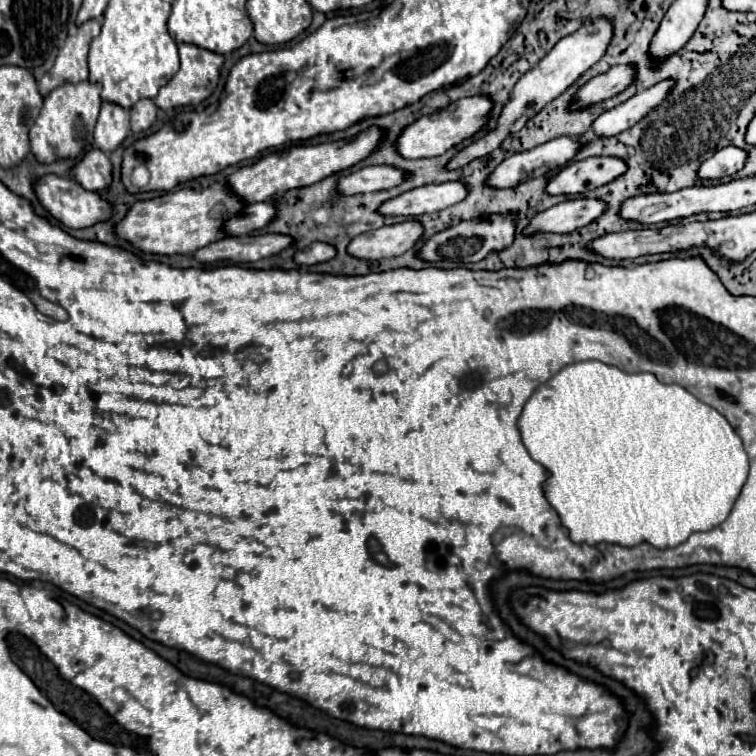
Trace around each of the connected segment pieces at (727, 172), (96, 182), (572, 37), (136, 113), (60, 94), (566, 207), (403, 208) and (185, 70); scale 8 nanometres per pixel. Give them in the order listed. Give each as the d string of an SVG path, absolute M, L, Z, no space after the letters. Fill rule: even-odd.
M727 146L727 148L715 152L709 160L705 160L701 164L699 178L719 180L719 178L725 178L725 176L733 176L735 172L739 172L745 166L747 158L749 158L749 154L743 148Z
M97 148L87 152L71 174L85 190L93 190L93 192L103 192L111 188L113 182L113 166L107 154L103 154Z
M595 18L587 24L583 24L577 32L561 38L553 50L535 66L531 68L529 72L525 72L519 82L515 84L513 88L513 94L511 94L511 100L509 104L503 108L499 120L497 120L497 130L495 132L489 132L487 136L483 136L481 140L473 142L471 146L467 146L465 150L461 150L449 164L447 168L459 168L459 166L465 166L469 164L473 158L481 158L481 156L487 156L491 154L497 146L501 146L501 142L505 140L505 136L509 132L517 132L519 128L523 128L523 124L535 116L535 112L539 112L545 104L549 104L551 100L555 100L559 94L563 94L583 72L587 72L593 64L597 64L601 60L601 56L605 54L609 42L613 38L613 22L607 20L607 18Z
M139 100L131 108L131 132L139 134L149 130L151 124L155 122L155 114L157 114L157 106L153 104L153 100Z
M63 84L55 88L43 102L43 108L29 130L31 152L41 164L51 164L65 158L81 158L85 148L93 146L93 128L99 116L101 98L99 84Z
M575 198L575 200L565 200L539 216L525 228L527 232L559 232L559 234L569 234L577 228L583 228L597 220L609 206L603 200L597 198Z
M463 180L429 184L429 186L409 190L393 200L387 200L387 204L381 204L379 212L385 216L433 214L465 200L467 194L469 194L469 186Z
M179 44L179 56L181 56L179 72L159 90L159 94L155 98L155 104L161 110L179 108L179 106L197 106L203 100L207 100L219 84L219 76L221 76L221 68L223 68L223 56L221 54L199 48L195 44Z

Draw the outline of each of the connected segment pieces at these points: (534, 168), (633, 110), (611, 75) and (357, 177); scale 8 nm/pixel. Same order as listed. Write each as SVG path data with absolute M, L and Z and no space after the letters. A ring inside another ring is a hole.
M559 136L533 150L519 152L503 160L495 172L487 178L487 184L495 188L515 188L525 180L555 172L567 166L575 154L583 148L583 142L573 136Z
M661 80L653 84L651 88L645 88L637 92L627 102L603 112L591 126L591 130L597 136L615 136L623 130L629 130L633 124L637 124L641 118L645 118L649 112L653 112L673 90L675 80Z
M631 64L613 66L577 90L573 108L591 106L601 100L607 100L607 98L623 92L627 86L631 86L633 80L635 80L635 66L631 66Z
M367 166L359 172L343 176L339 180L341 194L361 194L361 192L377 192L399 186L409 172L393 166Z

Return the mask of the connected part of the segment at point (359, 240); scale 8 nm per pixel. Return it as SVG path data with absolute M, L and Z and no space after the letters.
M417 220L383 226L379 230L371 230L353 238L349 244L349 254L365 260L393 258L411 250L421 240L421 236L423 226Z

